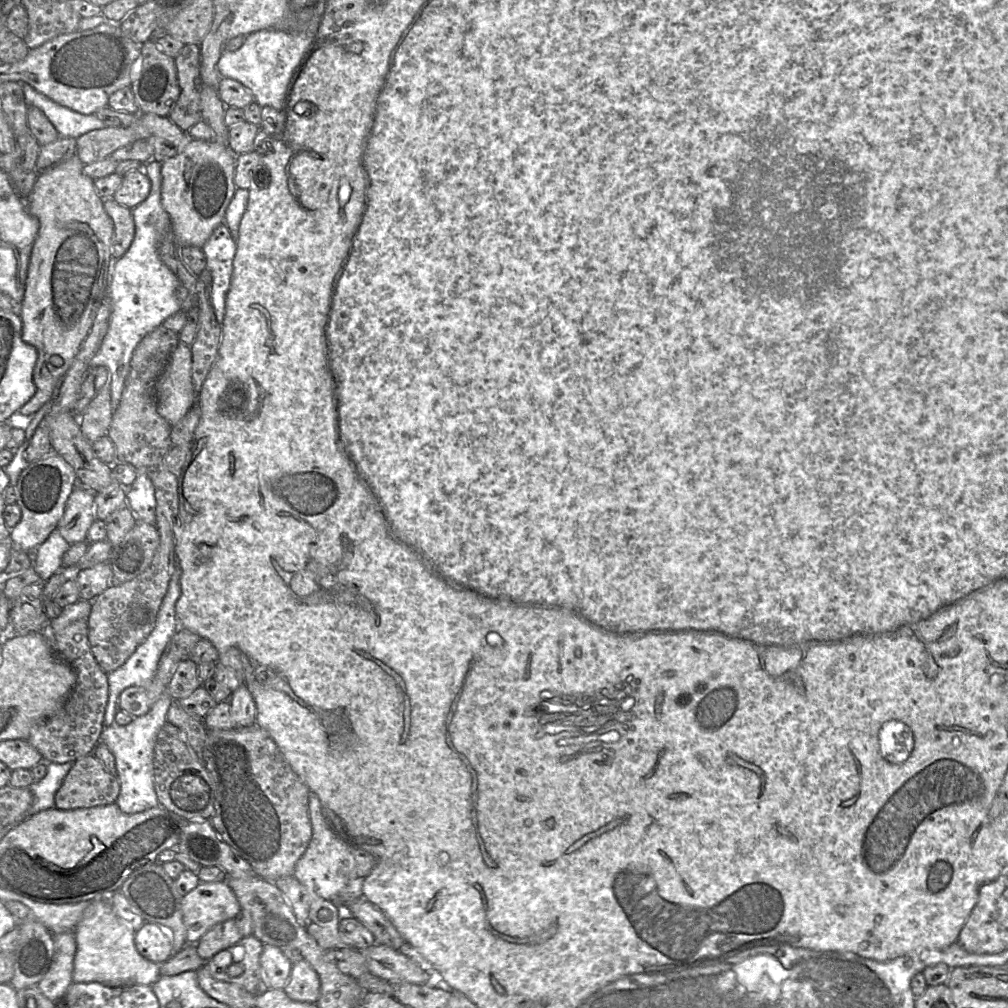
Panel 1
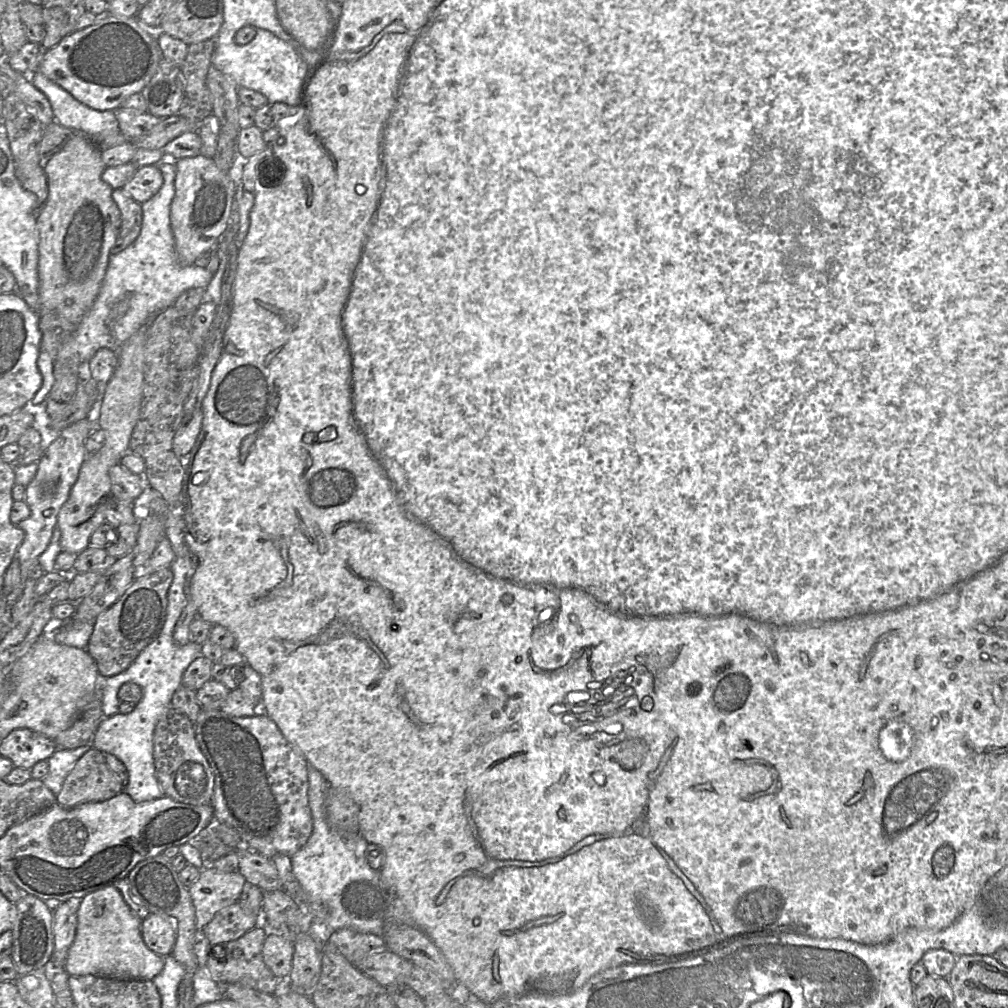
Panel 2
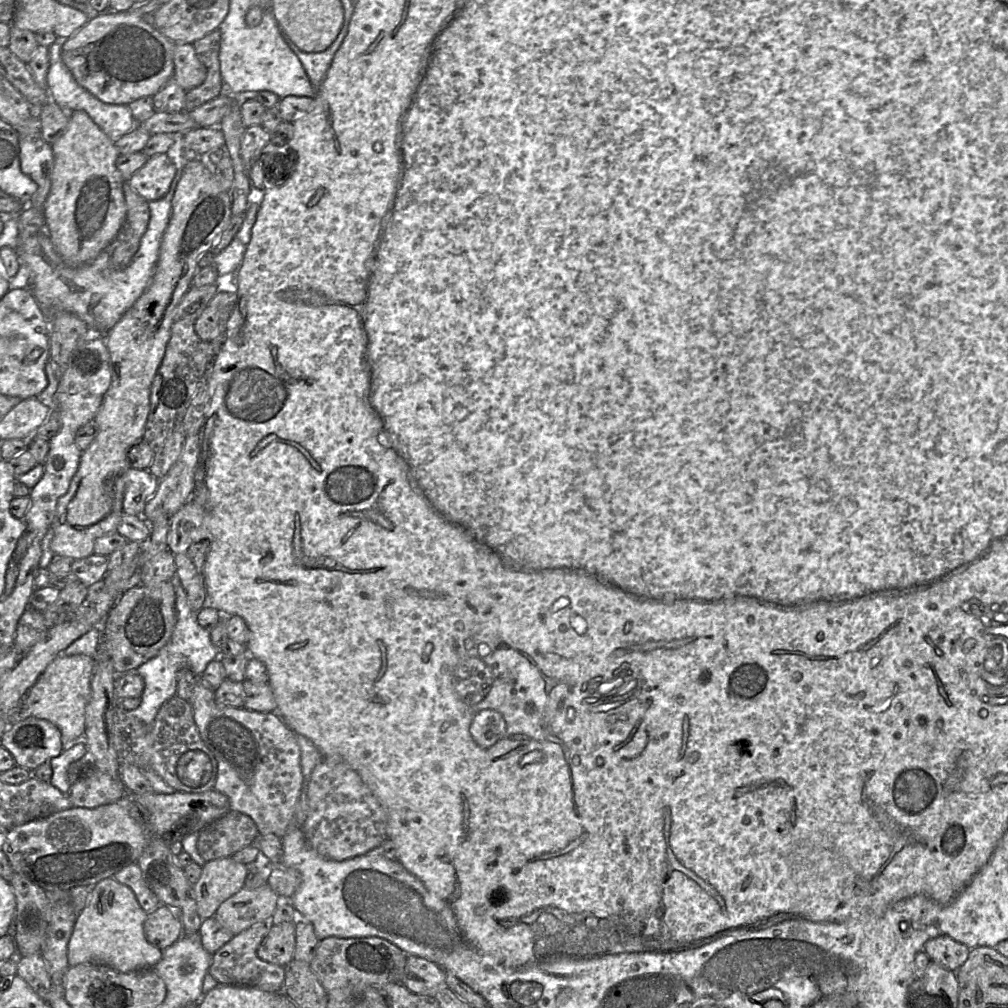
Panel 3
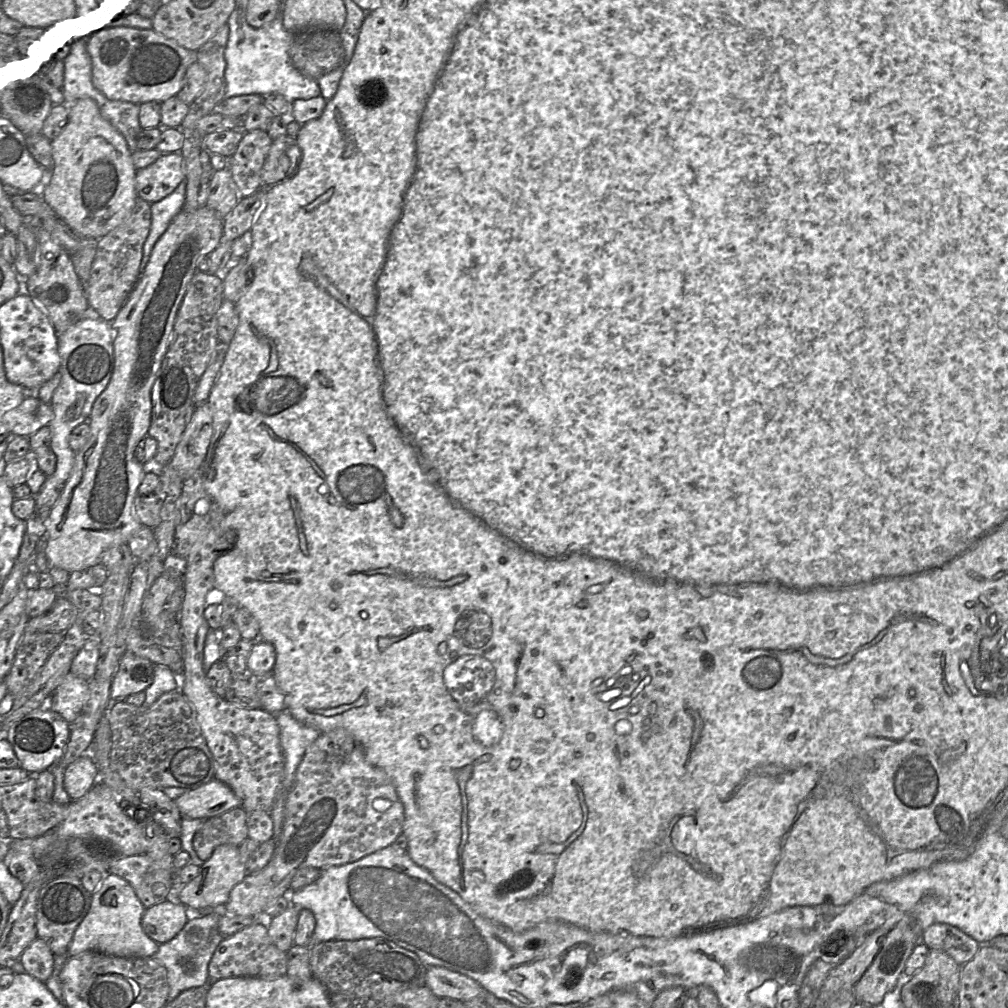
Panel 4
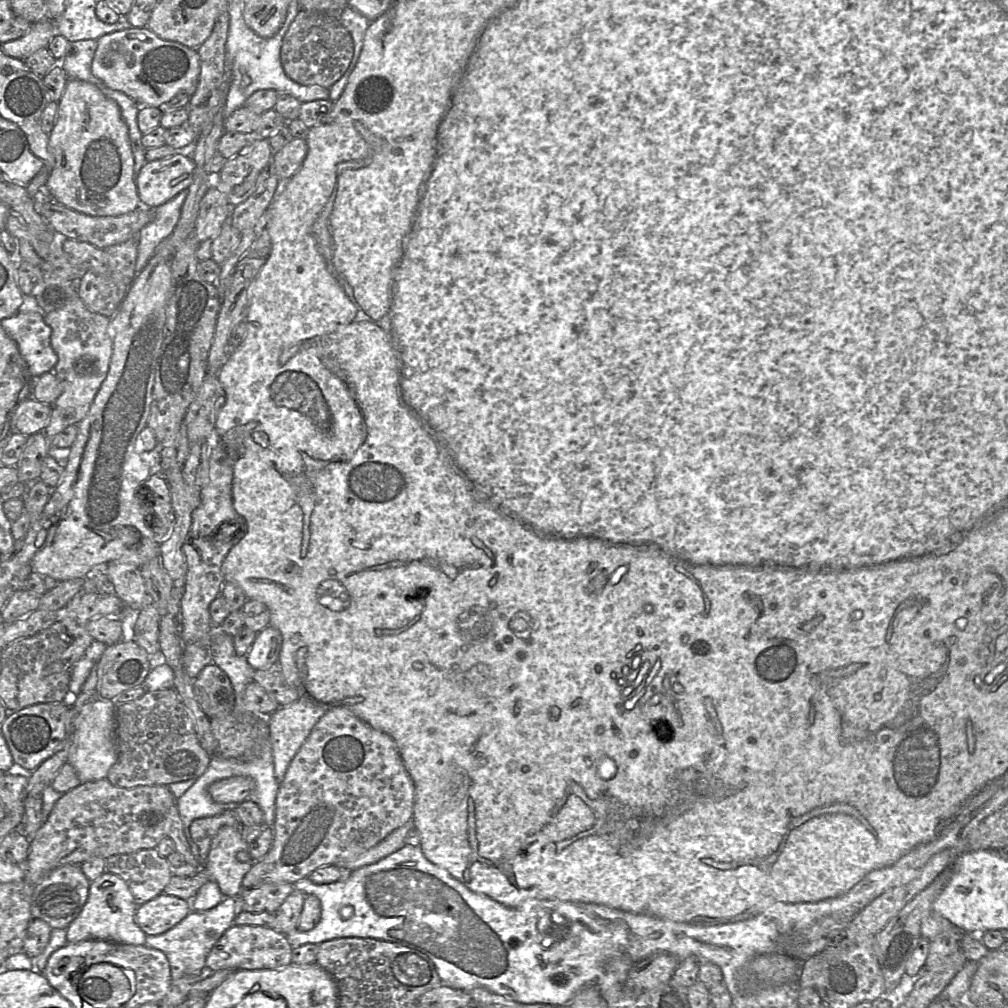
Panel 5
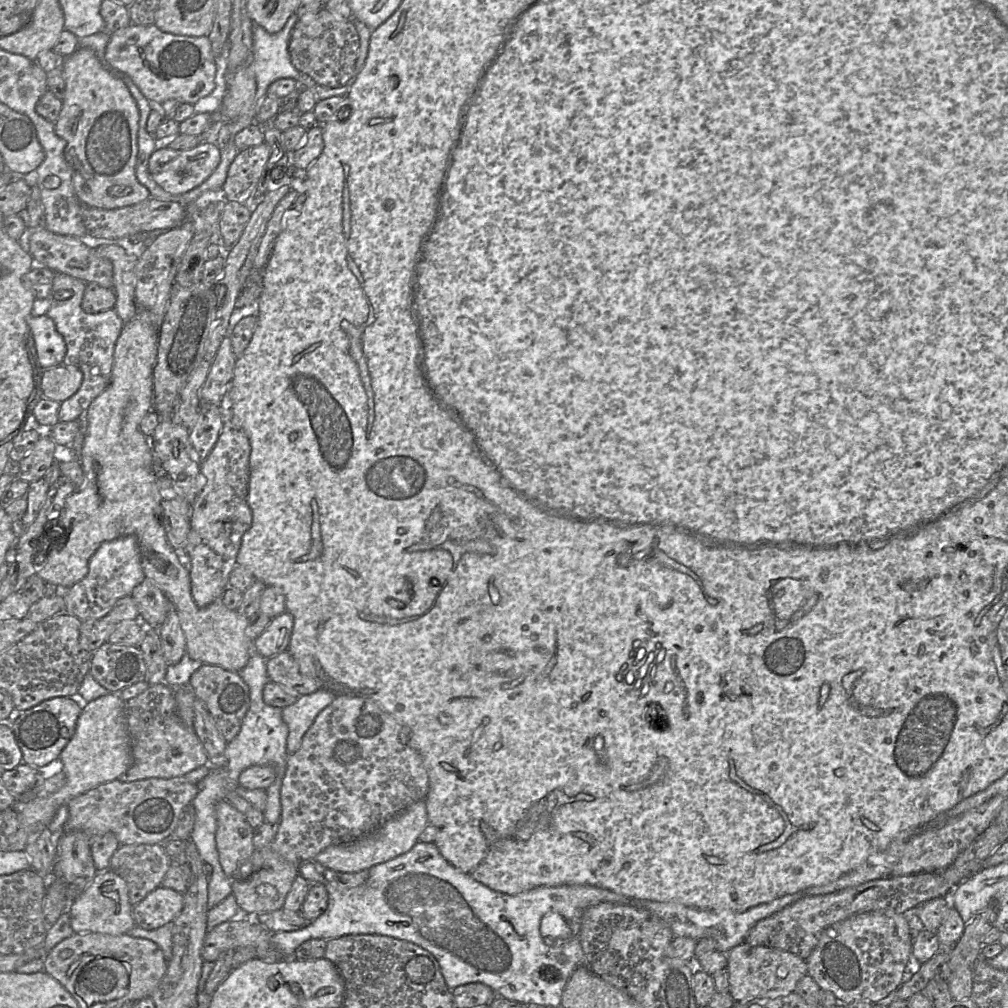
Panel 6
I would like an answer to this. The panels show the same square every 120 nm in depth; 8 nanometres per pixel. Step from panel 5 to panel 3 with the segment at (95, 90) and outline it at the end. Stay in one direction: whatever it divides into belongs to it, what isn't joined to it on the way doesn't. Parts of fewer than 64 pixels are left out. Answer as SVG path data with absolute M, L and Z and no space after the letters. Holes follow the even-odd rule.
M83 110L68 113L68 125L62 136L51 146L54 166L49 194L42 213L45 230L65 264L78 267L94 260L115 238L126 217L126 203L123 194L125 183L116 167L119 151L115 143L95 124Z

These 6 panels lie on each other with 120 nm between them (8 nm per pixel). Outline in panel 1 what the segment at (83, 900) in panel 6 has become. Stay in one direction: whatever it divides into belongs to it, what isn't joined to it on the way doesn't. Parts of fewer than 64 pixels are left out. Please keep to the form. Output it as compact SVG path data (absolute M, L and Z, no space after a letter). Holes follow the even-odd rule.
M92 899L74 930L76 953L73 982L98 982L106 986L152 985L160 976L160 965L144 958L134 943L135 930L113 911L109 900Z

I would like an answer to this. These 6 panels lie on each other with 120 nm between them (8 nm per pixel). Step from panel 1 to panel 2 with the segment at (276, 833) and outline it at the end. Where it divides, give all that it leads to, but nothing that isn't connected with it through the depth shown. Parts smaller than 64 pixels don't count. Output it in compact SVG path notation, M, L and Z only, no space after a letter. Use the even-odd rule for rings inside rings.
M201 708L194 727L196 741L214 775L211 801L214 820L234 828L248 850L268 858L276 854L291 857L299 851L312 833L312 815L308 800L308 764L277 724L264 713L251 717L232 717L220 709Z

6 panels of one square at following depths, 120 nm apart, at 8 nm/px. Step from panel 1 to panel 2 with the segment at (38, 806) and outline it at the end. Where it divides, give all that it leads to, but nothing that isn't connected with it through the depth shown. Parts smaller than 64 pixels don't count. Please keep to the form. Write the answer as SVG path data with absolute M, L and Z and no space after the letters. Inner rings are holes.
M84 745L76 749L56 750L55 753L46 760L49 771L41 780L54 795L57 796L60 793L68 774L72 771L80 757L90 750L91 747L91 745Z

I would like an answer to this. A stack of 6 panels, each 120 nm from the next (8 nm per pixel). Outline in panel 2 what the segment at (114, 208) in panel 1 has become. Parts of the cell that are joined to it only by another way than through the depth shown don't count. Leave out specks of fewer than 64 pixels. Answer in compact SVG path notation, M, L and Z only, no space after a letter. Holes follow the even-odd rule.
M122 188L112 192L112 198L121 213L121 226L111 254L117 254L132 244L138 237L142 225L141 203L128 196Z

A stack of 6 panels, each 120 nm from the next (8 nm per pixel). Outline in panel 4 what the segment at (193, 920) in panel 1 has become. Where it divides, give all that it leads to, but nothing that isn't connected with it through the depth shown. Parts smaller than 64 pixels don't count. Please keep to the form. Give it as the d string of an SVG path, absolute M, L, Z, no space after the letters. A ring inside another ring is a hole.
M231 844L219 845L200 866L198 875L183 886L178 899L186 907L193 909L213 908L225 904L232 888L246 874L246 862L240 855L238 847Z

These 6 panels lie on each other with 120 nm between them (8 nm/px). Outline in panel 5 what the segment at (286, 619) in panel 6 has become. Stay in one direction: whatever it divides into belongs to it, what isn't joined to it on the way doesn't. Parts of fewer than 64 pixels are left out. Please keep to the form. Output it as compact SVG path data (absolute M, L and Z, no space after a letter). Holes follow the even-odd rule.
M268 625L257 633L256 638L246 657L255 669L265 669L278 661L282 645L281 633Z

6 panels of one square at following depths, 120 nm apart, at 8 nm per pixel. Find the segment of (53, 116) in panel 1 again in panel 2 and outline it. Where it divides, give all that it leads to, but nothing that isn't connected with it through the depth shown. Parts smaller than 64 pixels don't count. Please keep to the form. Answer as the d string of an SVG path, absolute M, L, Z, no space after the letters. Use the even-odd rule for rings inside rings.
M40 71L29 77L33 85L46 96L55 121L63 127L90 138L120 131L113 110L99 111L82 104Z

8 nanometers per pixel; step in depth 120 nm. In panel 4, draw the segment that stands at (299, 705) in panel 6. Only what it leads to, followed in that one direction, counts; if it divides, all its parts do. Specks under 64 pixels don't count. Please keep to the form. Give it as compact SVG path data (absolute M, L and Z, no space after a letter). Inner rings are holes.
M287 710L276 714L275 718L280 729L280 744L284 756L283 788L288 793L307 747L317 739L320 732L298 722Z

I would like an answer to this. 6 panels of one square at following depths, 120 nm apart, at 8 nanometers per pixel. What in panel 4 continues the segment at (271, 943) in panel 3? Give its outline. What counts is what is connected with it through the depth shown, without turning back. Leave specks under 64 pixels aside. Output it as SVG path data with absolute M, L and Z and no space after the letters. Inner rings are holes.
M289 904L280 914L271 918L267 928L268 936L272 943L287 952L294 944L294 936L298 919L298 912L301 906Z

